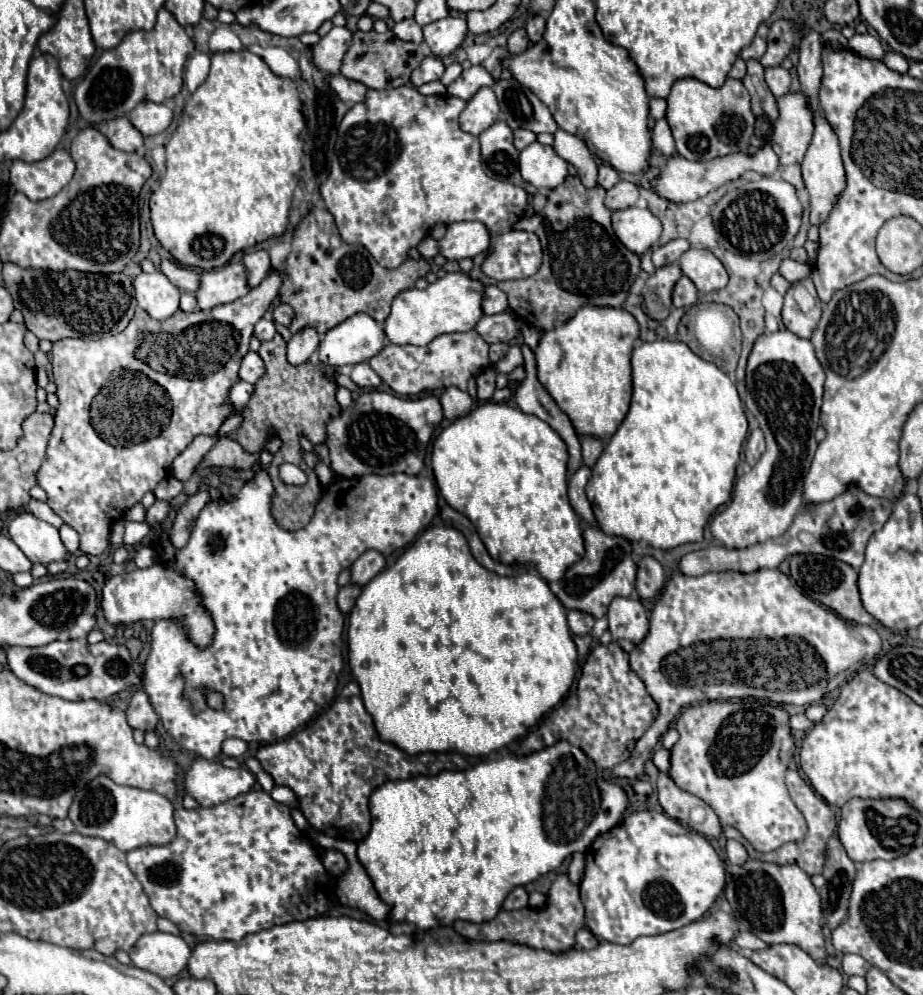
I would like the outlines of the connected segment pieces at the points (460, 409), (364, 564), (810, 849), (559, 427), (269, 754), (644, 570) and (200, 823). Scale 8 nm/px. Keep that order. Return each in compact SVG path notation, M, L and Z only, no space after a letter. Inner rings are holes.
M446 388L440 396L440 404L444 410L444 418L456 420L456 418L462 418L464 414L468 414L472 410L474 400L470 398L468 392L462 392L458 388Z
M366 550L354 564L352 564L352 584L364 586L368 584L382 568L386 560L378 550Z
M788 770L786 772L786 784L788 784L788 790L790 790L790 796L794 800L794 804L798 806L798 810L804 814L806 822L808 822L808 834L802 842L788 842L784 846L780 846L778 850L774 852L768 852L768 854L762 854L762 852L756 852L750 842L732 826L726 826L724 828L724 836L726 838L734 838L738 840L740 844L744 844L744 848L748 850L750 858L756 858L756 860L764 860L764 862L774 862L774 864L798 864L808 876L814 876L814 874L820 874L822 872L822 866L824 866L824 850L826 850L826 842L830 836L834 836L836 832L836 818L834 818L834 812L830 810L830 806L824 802L824 798L820 798L820 794L816 794L812 790L812 786L808 786L800 774L796 770Z
M522 344L524 354L524 366L526 366L526 378L516 388L516 404L526 414L534 414L540 420L548 422L560 438L568 446L568 474L574 474L582 466L582 452L580 452L580 440L576 436L576 430L570 422L570 418L558 408L558 404L552 400L552 396L546 392L546 388L540 384L536 376L536 358L534 352Z
M350 682L342 688L340 700L306 728L286 740L262 746L256 752L262 768L274 778L276 786L286 786L296 794L298 808L318 832L362 842L370 832L370 794L388 780L406 780L418 774L438 774L440 770L464 770L466 760L458 752L408 756L394 744L382 742L374 730L372 716L366 712L360 686ZM344 702L344 704L342 704Z
M646 556L638 562L638 580L636 592L640 600L654 600L664 588L664 570L658 560Z
M250 790L248 794L240 794L240 796L236 796L236 798L228 800L228 802L212 806L212 808L196 808L196 810L178 808L174 812L174 818L176 818L178 834L170 844L136 848L136 850L130 850L126 854L126 858L128 858L130 870L136 874L136 878L140 880L146 896L150 898L150 904L156 910L156 914L162 916L162 918L168 918L170 922L174 922L180 928L180 932L188 932L188 934L196 934L196 936L208 936L208 938L214 938L214 940L242 940L246 934L258 932L262 928L270 928L272 924L288 924L288 922L294 922L294 920L308 920L312 916L324 914L332 906L332 902L336 898L336 884L330 880L328 872L324 870L322 852L314 846L314 842L310 842L306 838L306 834L302 834L294 826L292 816L290 816L290 808L284 806L284 804L274 802L268 792Z

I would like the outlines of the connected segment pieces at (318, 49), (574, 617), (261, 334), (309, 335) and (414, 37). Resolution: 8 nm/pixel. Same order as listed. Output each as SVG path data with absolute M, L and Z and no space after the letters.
M334 26L326 36L320 38L318 44L312 46L314 66L326 74L338 74L342 58L350 48L350 42L352 42L352 32L348 28Z
M580 610L568 612L568 626L570 626L572 634L576 634L576 636L590 634L594 622L596 622L596 618L592 618L592 614L586 614L586 612L580 612Z
M266 316L266 318L262 318L262 320L256 322L256 326L254 326L254 336L256 336L260 342L272 340L274 334L276 334L276 328L274 328L274 322L270 320L270 316Z
M304 328L304 330L298 330L292 340L288 342L288 360L290 364L302 364L306 362L312 352L318 348L320 344L320 334L312 328Z
M406 18L402 22L398 22L392 32L400 38L400 40L408 40L408 42L416 42L416 44L422 44L424 38L422 38L422 28L416 24L414 18Z

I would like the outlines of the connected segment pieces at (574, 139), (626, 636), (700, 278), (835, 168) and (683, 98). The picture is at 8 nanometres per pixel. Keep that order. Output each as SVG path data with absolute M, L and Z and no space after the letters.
M558 128L554 132L554 146L552 148L560 158L564 158L568 164L572 164L578 170L578 176L586 188L596 186L598 166L596 166L594 156L590 154L590 150L582 138Z
M614 598L606 616L614 640L640 644L648 634L648 618L642 602L636 598Z
M690 248L680 258L680 270L684 276L688 276L696 284L700 294L720 290L728 284L726 268L710 250Z
M820 110L814 112L814 136L812 136L812 142L804 156L804 162L802 162L802 176L806 182L808 194L810 194L810 224L820 226L832 212L842 190L846 188L846 176L844 176L842 158L840 158L840 144L838 144L838 138L836 138L832 126L828 124L828 120L824 118L824 114Z
M694 78L678 80L668 96L666 120L672 128L678 154L696 162L710 162L728 154L744 152L750 144L750 136L754 134L750 94L744 84L734 78L726 78L720 88L710 88Z

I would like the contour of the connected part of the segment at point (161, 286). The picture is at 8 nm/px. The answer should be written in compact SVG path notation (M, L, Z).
M160 270L152 274L138 274L134 278L134 290L138 306L154 320L168 320L178 310L180 290Z

